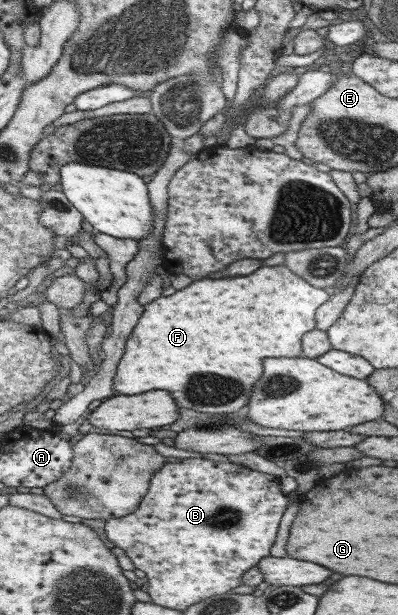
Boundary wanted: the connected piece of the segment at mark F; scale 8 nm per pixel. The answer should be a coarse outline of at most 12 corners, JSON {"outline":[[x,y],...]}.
{"outline":[[285,266],[145,304],[112,389],[239,414],[327,294]]}

